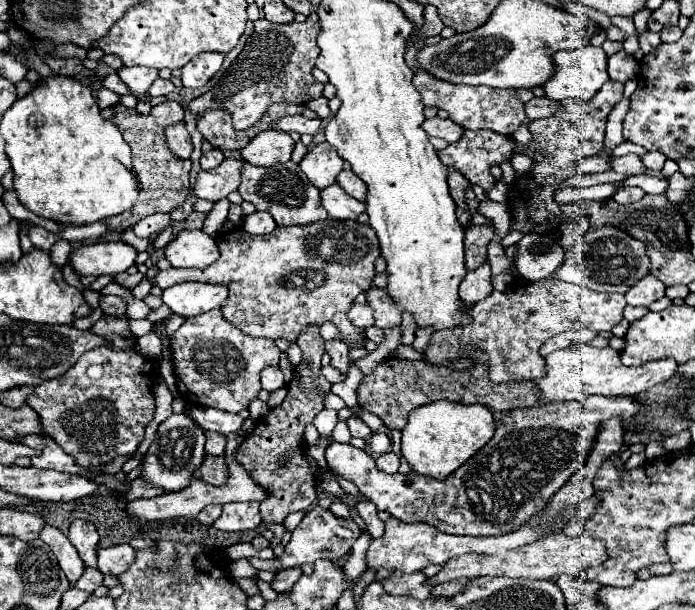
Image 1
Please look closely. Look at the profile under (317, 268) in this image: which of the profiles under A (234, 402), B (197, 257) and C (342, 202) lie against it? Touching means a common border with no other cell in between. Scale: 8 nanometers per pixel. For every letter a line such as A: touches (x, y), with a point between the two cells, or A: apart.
A: touches (241, 329)
B: touches (204, 267)
C: touches (341, 219)

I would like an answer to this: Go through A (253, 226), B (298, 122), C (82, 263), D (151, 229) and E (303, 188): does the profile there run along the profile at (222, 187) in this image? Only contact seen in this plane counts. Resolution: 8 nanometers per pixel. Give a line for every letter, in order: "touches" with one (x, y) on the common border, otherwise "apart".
A: apart
B: apart
C: apart
D: apart
E: touches (241, 176)

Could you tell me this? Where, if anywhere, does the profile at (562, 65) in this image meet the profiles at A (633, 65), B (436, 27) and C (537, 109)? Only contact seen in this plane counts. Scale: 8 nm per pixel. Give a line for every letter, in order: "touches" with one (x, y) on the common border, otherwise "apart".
A: touches (607, 68)
B: apart
C: touches (552, 99)

